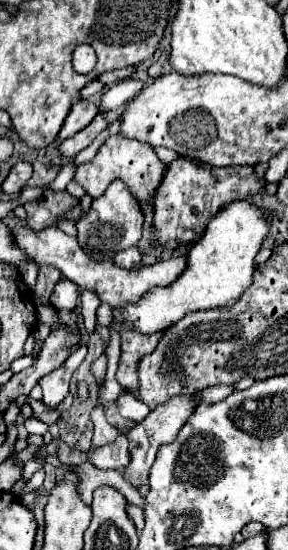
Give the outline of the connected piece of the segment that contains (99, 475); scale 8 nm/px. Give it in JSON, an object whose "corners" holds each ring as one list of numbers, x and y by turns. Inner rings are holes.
{"corners":[[88,461,77,466,68,465,65,469,74,471,80,478,78,492,85,504,91,505,93,491,101,485,113,486,118,492,124,494,124,498,130,504,136,504,136,506,144,504,144,498,138,494,138,490,128,480,124,480,118,470,99,470]]}

